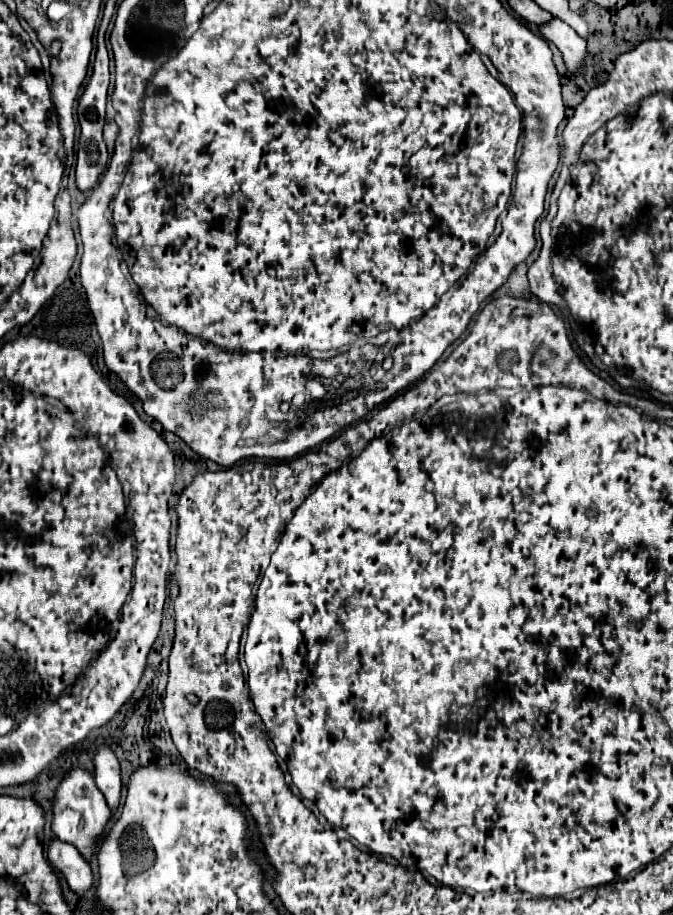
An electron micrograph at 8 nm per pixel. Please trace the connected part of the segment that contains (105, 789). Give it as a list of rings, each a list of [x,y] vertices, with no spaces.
[[[108,744],[98,746],[94,752],[94,780],[96,780],[98,790],[104,794],[108,806],[114,812],[120,802],[122,780],[120,780],[118,758]]]

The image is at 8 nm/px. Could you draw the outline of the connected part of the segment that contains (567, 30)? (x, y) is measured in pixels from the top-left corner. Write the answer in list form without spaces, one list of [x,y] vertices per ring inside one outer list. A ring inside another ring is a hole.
[[[554,18],[550,24],[540,28],[542,36],[550,42],[556,44],[556,48],[562,52],[564,64],[566,64],[566,74],[570,78],[578,76],[584,68],[586,60],[586,40],[582,40],[568,24],[562,24],[562,20]]]

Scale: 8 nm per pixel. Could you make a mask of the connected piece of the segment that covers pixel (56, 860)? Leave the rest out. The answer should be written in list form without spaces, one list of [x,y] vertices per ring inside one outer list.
[[[52,838],[48,844],[48,860],[58,872],[64,874],[68,886],[76,894],[82,896],[92,886],[92,870],[72,844]]]

